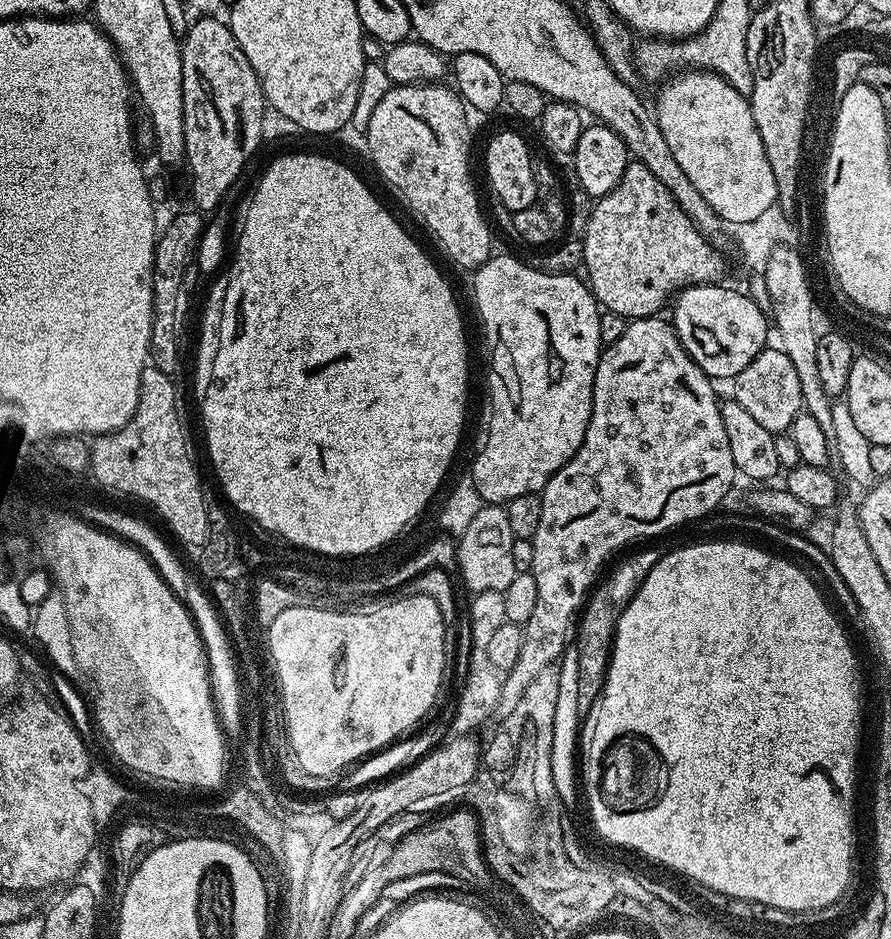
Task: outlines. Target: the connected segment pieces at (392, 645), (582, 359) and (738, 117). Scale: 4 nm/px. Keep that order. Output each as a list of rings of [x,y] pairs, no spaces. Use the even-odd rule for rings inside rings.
[[[405,594],[401,600],[380,604],[377,608],[370,609],[369,612],[349,612],[349,610],[335,612],[322,609],[289,610],[287,614],[282,614],[266,628],[266,639],[269,654],[272,655],[272,661],[276,667],[276,676],[282,678],[284,723],[287,725],[286,744],[290,752],[296,756],[297,762],[309,774],[335,777],[336,772],[343,773],[349,766],[371,756],[373,752],[379,752],[381,748],[389,747],[405,734],[411,733],[421,723],[419,720],[435,706],[436,699],[440,696],[440,687],[445,687],[446,684],[443,678],[444,623],[442,612],[438,610],[434,598]]]
[[[493,254],[489,256],[486,263],[475,269],[472,280],[472,296],[476,299],[476,308],[480,311],[480,320],[484,323],[484,332],[488,335],[488,340],[492,343],[492,373],[488,376],[488,384],[492,387],[492,413],[488,416],[488,433],[484,436],[484,445],[480,448],[480,453],[476,456],[476,461],[472,464],[470,475],[474,480],[474,485],[481,494],[483,503],[488,506],[504,506],[509,500],[518,498],[522,494],[541,493],[550,482],[550,478],[582,446],[582,438],[586,438],[586,426],[590,422],[592,413],[592,395],[594,394],[594,374],[600,361],[602,345],[598,334],[598,322],[602,311],[596,303],[596,297],[592,294],[592,289],[588,287],[583,279],[579,280],[579,275],[565,274],[562,272],[543,272],[533,268],[531,263],[519,260],[516,256],[499,256]]]
[[[688,70],[673,75],[667,82],[661,83],[658,89],[660,93],[654,103],[654,115],[662,130],[662,138],[666,138],[666,146],[670,146],[670,154],[674,154],[686,178],[698,186],[698,194],[702,194],[702,198],[714,206],[720,219],[729,225],[762,220],[777,203],[776,188],[774,173],[766,158],[754,115],[751,114],[749,97],[734,90],[734,86],[730,86],[730,82],[723,80],[716,72],[703,70]]]

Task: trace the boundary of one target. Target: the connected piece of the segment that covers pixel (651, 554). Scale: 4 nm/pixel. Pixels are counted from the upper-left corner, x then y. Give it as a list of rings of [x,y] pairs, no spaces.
[[[644,548],[641,552],[626,557],[608,577],[605,575],[593,587],[578,617],[578,623],[574,628],[574,644],[578,648],[578,714],[581,718],[590,714],[594,702],[604,690],[608,664],[612,660],[612,646],[616,643],[618,622],[626,606],[630,606],[634,594],[650,574],[650,570],[654,570],[654,566],[660,561],[661,555],[661,549]]]

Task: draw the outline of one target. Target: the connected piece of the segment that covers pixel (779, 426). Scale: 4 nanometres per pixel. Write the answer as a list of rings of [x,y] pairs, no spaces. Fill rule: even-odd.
[[[766,346],[757,358],[732,380],[732,398],[773,435],[785,433],[803,409],[802,388],[794,364],[778,346]]]

